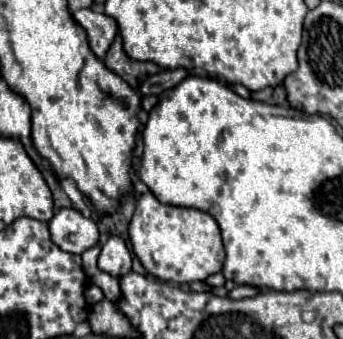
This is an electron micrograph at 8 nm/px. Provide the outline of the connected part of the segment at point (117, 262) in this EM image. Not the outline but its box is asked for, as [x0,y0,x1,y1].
[99,237,131,277]

